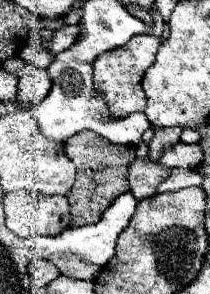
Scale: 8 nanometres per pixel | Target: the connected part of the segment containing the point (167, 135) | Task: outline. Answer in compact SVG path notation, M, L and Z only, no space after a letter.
M156 128L156 130L154 130L154 138L152 138L152 142L148 144L148 146L150 146L150 158L152 158L152 160L158 160L160 150L162 150L166 144L176 144L176 142L180 142L180 134L182 134L182 128Z

